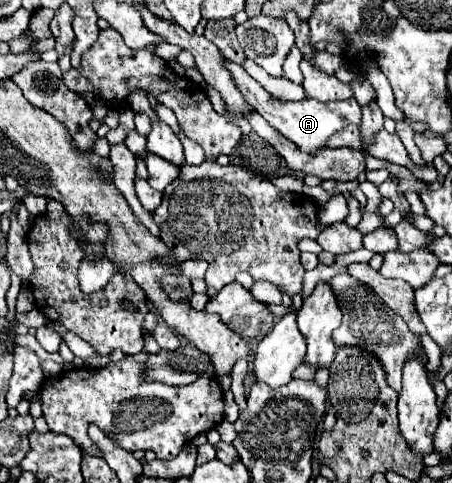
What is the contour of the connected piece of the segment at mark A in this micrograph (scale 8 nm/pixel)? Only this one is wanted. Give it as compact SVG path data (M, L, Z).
M225 62L225 66L229 66L229 74L233 74L233 82L237 82L237 88L241 90L241 94L245 96L245 100L249 102L249 106L253 106L275 130L279 130L285 138L289 138L297 148L301 148L303 152L315 154L319 148L325 148L325 142L329 136L333 136L335 132L343 130L349 124L359 124L361 122L361 108L355 100L341 100L341 102L319 102L313 98L305 98L301 102L277 102L273 100L267 90L253 80L241 64L235 62Z

